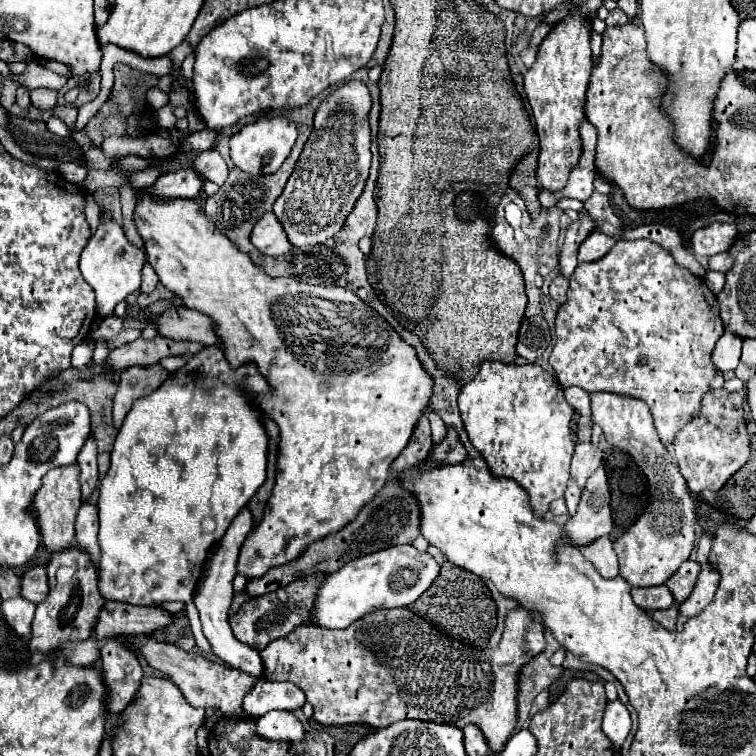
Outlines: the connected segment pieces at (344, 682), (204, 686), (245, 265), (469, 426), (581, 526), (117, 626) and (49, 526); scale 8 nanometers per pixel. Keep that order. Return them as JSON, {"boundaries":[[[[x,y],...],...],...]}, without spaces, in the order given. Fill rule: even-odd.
{"boundaries":[[[[523,605],[507,613],[503,637],[489,653],[465,653],[465,645],[453,645],[453,637],[433,629],[425,619],[403,607],[365,615],[365,619],[359,619],[343,631],[299,625],[287,637],[269,643],[269,647],[261,651],[261,657],[269,681],[291,681],[303,689],[307,701],[313,705],[313,719],[321,725],[367,723],[379,729],[403,719],[419,719],[463,729],[473,723],[483,731],[493,755],[499,755],[517,725],[519,673],[523,665],[545,651],[545,645],[545,625],[539,615]]],[[[121,637],[121,639],[125,639],[125,643],[133,651],[137,649],[145,657],[149,667],[169,675],[171,681],[181,689],[181,693],[193,707],[203,707],[203,709],[219,707],[223,715],[241,715],[241,699],[257,683],[257,679],[249,673],[221,665],[221,661],[215,661],[215,659],[205,659],[203,655],[197,655],[197,653],[185,653],[183,649],[175,645],[159,643],[153,637]],[[201,659],[205,661],[201,663]]],[[[137,191],[137,201],[135,201],[135,211],[133,211],[133,221],[137,227],[137,233],[143,239],[143,247],[145,247],[145,255],[149,265],[155,269],[155,273],[159,275],[159,281],[163,283],[163,287],[167,291],[171,291],[175,297],[181,299],[181,303],[189,309],[195,309],[207,317],[211,317],[213,321],[213,329],[215,335],[221,339],[221,347],[223,353],[229,361],[229,365],[233,369],[239,369],[241,365],[253,363],[257,365],[259,373],[267,379],[271,391],[265,395],[255,395],[253,397],[253,405],[263,411],[263,415],[267,415],[269,419],[273,419],[279,425],[279,453],[277,453],[277,477],[275,477],[275,485],[271,491],[271,497],[267,501],[263,519],[257,527],[251,529],[251,533],[247,535],[247,539],[241,545],[239,551],[239,559],[237,559],[237,571],[249,579],[253,577],[261,577],[265,575],[269,569],[281,565],[281,563],[289,563],[291,559],[301,557],[301,553],[307,551],[307,547],[317,541],[323,539],[339,529],[343,529],[367,503],[369,499],[373,499],[373,495],[385,485],[385,481],[391,475],[391,463],[397,459],[397,455],[405,449],[405,445],[409,443],[409,437],[419,421],[419,417],[425,411],[425,403],[429,403],[429,395],[431,395],[431,387],[433,381],[431,377],[425,373],[425,369],[421,367],[415,351],[411,345],[407,345],[405,341],[401,341],[401,337],[391,329],[391,325],[377,313],[373,311],[367,303],[363,303],[353,291],[343,289],[343,287],[321,287],[321,285],[307,285],[295,279],[285,279],[285,277],[269,277],[259,265],[255,265],[247,253],[241,253],[237,249],[237,245],[227,239],[213,221],[207,219],[207,215],[203,213],[203,207],[199,205],[199,201],[195,199],[155,199],[151,197],[147,191]]],[[[483,361],[475,379],[461,387],[459,413],[471,445],[483,455],[491,475],[509,477],[521,485],[529,495],[533,515],[543,519],[543,515],[549,511],[549,503],[557,497],[563,497],[565,493],[569,481],[569,463],[575,447],[571,439],[571,417],[575,411],[565,401],[563,389],[555,377],[539,365],[507,365],[499,361]]],[[[599,467],[587,481],[577,513],[565,523],[565,541],[575,547],[593,543],[595,539],[609,535],[613,529],[611,509],[609,509],[609,487],[605,469]]],[[[105,603],[101,609],[95,637],[99,641],[117,635],[151,635],[173,623],[173,615],[159,607],[135,607],[125,603]]],[[[75,463],[59,467],[59,469],[51,469],[43,477],[43,487],[35,495],[33,509],[37,513],[37,523],[41,529],[43,543],[47,545],[51,553],[61,551],[69,547],[71,543],[75,543],[75,515],[81,503],[83,501],[81,501],[81,487],[79,487],[79,467]]]]}

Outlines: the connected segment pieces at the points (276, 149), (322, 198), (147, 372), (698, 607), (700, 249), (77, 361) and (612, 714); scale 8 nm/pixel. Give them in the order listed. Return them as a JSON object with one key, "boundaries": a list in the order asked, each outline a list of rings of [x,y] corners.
{"boundaries":[[[[261,117],[255,123],[245,125],[239,133],[231,135],[231,139],[229,139],[231,159],[245,173],[267,175],[267,173],[273,173],[281,167],[281,163],[289,155],[295,139],[297,139],[297,127],[287,117],[271,117],[271,119]]],[[[347,81],[333,89],[315,111],[315,127],[287,181],[285,191],[273,205],[293,247],[321,245],[345,223],[355,201],[363,193],[371,165],[369,139],[371,95],[363,81]]],[[[159,363],[153,367],[131,367],[129,371],[123,371],[117,395],[113,399],[115,427],[121,427],[133,401],[151,395],[167,377],[169,373]]],[[[703,563],[701,573],[699,573],[697,583],[695,583],[695,589],[693,589],[691,597],[679,605],[679,613],[687,615],[687,617],[699,615],[711,603],[711,599],[717,591],[719,579],[721,579],[721,573],[713,567],[709,567],[709,563]]],[[[709,223],[697,229],[691,237],[691,249],[695,255],[711,257],[717,253],[727,251],[737,239],[737,225],[735,223]]],[[[87,339],[83,343],[79,343],[73,353],[71,353],[71,365],[75,369],[81,369],[85,365],[91,363],[91,357],[93,357],[93,349],[95,349],[95,341],[93,339]]],[[[619,699],[613,703],[607,703],[605,715],[603,715],[603,733],[609,737],[615,749],[623,745],[629,731],[631,731],[631,715],[627,707]]]]}

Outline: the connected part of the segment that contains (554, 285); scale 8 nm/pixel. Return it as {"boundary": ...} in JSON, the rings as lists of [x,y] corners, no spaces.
{"boundary":[[[557,275],[549,285],[549,295],[557,305],[563,305],[567,299],[567,289],[569,289],[569,281],[563,275]]]}

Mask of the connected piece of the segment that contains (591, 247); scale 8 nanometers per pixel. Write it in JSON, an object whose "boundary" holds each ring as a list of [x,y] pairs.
{"boundary":[[[593,231],[585,243],[579,247],[579,263],[593,263],[593,261],[599,261],[601,257],[605,257],[609,253],[609,249],[613,247],[613,239],[607,237],[605,233],[601,231]]]}

